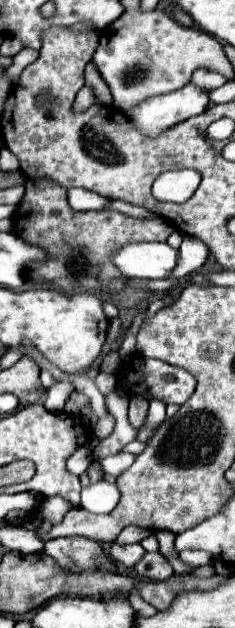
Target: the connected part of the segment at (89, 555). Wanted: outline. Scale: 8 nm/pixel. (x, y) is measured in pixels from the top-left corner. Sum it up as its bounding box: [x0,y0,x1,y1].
[45,536,103,572]

